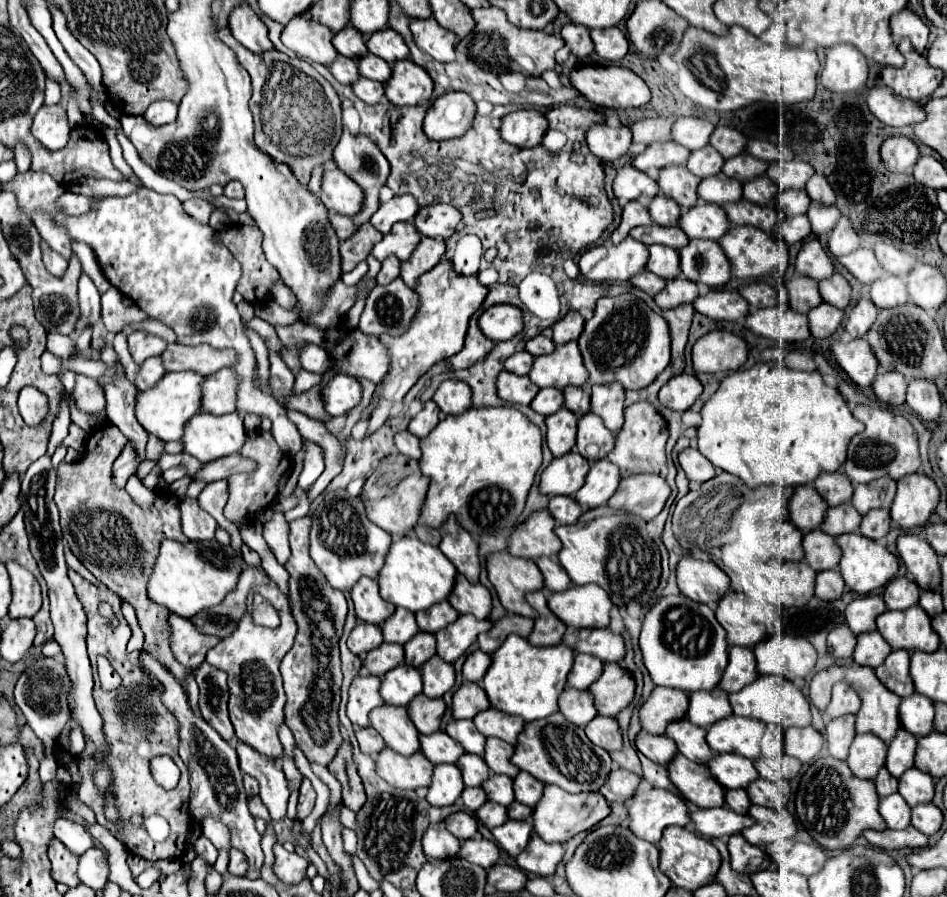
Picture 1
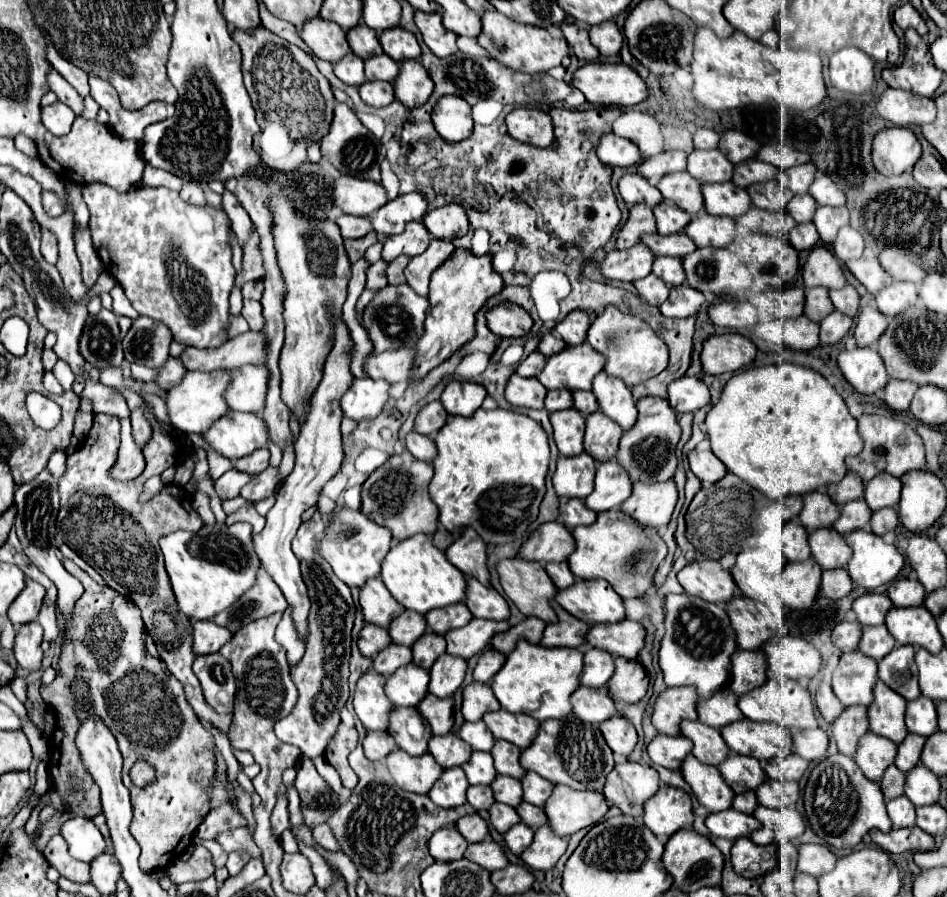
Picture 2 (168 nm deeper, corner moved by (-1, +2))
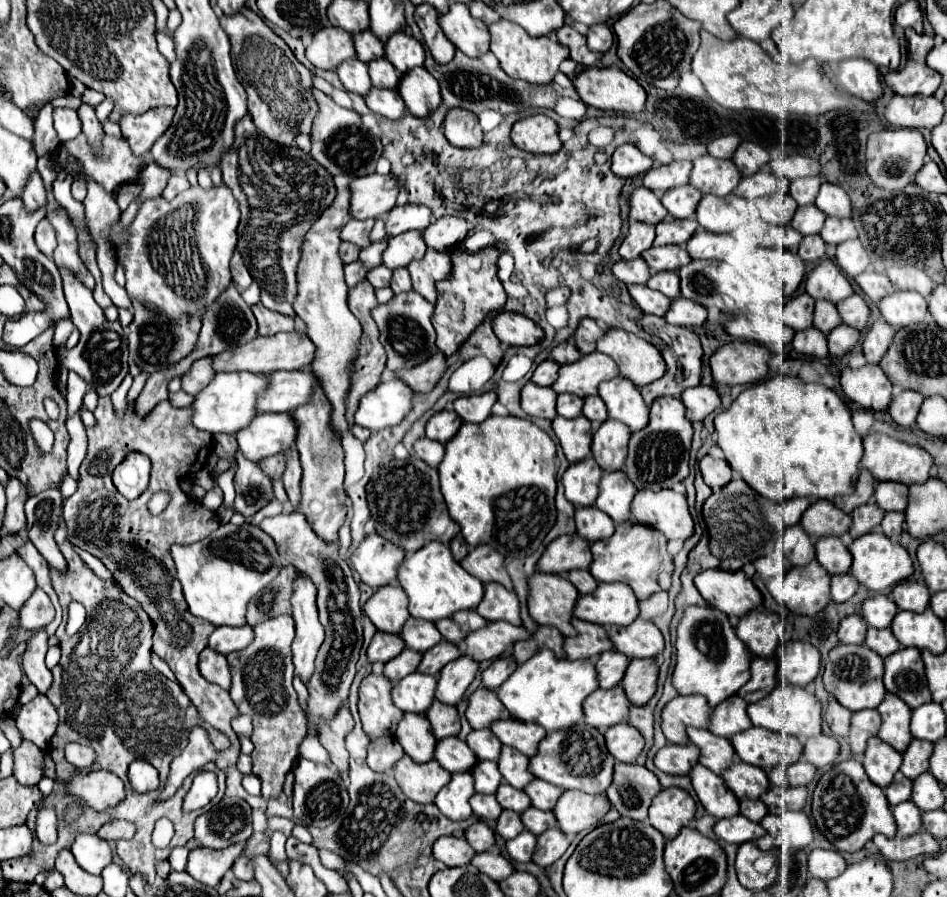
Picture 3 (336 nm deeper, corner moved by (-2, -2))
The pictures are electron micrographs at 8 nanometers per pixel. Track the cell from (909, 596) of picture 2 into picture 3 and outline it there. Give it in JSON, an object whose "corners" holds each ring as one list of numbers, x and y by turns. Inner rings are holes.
{"corners":[[903,581,893,589,893,601,897,603,899,609,913,611,913,613,923,613,929,605,931,593,923,583,917,581]]}

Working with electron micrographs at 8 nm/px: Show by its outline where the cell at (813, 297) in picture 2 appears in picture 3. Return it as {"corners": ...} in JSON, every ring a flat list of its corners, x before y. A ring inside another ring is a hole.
{"corners":[[819,299,815,301,815,317,813,317,813,325,823,331,823,333,829,333,833,327,837,327,841,323,841,317,835,309,833,303,825,301,825,299]]}

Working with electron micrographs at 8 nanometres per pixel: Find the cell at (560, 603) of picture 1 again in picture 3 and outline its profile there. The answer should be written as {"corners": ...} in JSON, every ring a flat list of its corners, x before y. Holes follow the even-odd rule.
{"corners":[[599,583,589,595,581,595,573,615,597,625,629,625,639,615,639,603,625,583]]}

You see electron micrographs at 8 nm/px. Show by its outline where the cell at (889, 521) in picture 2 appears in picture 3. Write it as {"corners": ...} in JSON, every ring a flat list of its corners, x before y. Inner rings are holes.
{"corners":[[889,511,885,513,883,521,881,521,881,531,891,537,891,539,897,539,901,535,901,527,903,527,903,521,905,521,905,515,899,513,899,511]]}

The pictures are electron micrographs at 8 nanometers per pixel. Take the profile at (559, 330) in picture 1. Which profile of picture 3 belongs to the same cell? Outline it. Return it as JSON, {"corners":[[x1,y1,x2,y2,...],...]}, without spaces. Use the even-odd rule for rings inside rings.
{"corners":[[581,319,579,321,579,325,577,325,577,329,575,329,575,333,573,333,573,339,575,339,575,345,577,345,577,349,583,353,583,355,587,355,587,353,591,353,593,349,595,349,595,341,603,335,605,331,593,321,593,319]]}

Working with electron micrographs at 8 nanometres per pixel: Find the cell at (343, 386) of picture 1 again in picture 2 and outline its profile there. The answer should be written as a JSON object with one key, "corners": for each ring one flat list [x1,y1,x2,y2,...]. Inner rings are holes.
{"corners":[[370,377,354,379,352,387,340,401,344,415,354,421,374,419,376,415,380,415,386,401,390,399,388,389,390,389,388,381,374,381]]}

